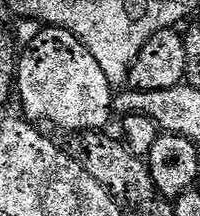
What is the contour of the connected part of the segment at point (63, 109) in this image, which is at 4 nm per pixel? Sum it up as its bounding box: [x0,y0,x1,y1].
[16,27,116,134]

